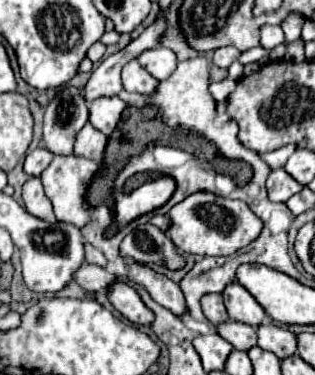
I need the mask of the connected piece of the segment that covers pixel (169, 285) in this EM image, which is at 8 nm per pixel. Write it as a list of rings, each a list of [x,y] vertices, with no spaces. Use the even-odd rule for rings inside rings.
[[[125,260],[125,262],[127,262],[127,276],[131,280],[135,280],[137,284],[143,284],[157,304],[161,304],[175,316],[185,314],[185,296],[175,282],[171,282],[163,274],[157,274],[157,272],[137,264],[135,260]]]

